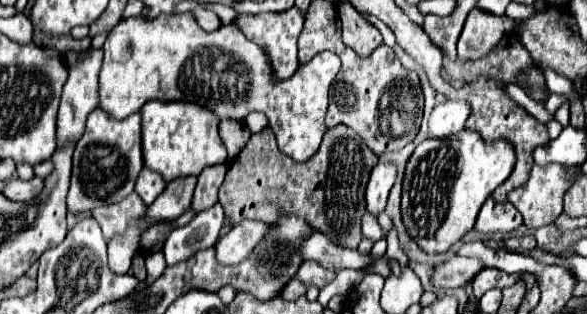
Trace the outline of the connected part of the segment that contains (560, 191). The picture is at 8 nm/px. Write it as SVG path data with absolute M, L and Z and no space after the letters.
M533 165L527 185L509 193L509 201L521 211L529 229L545 227L563 213L563 195L571 185L561 165Z

